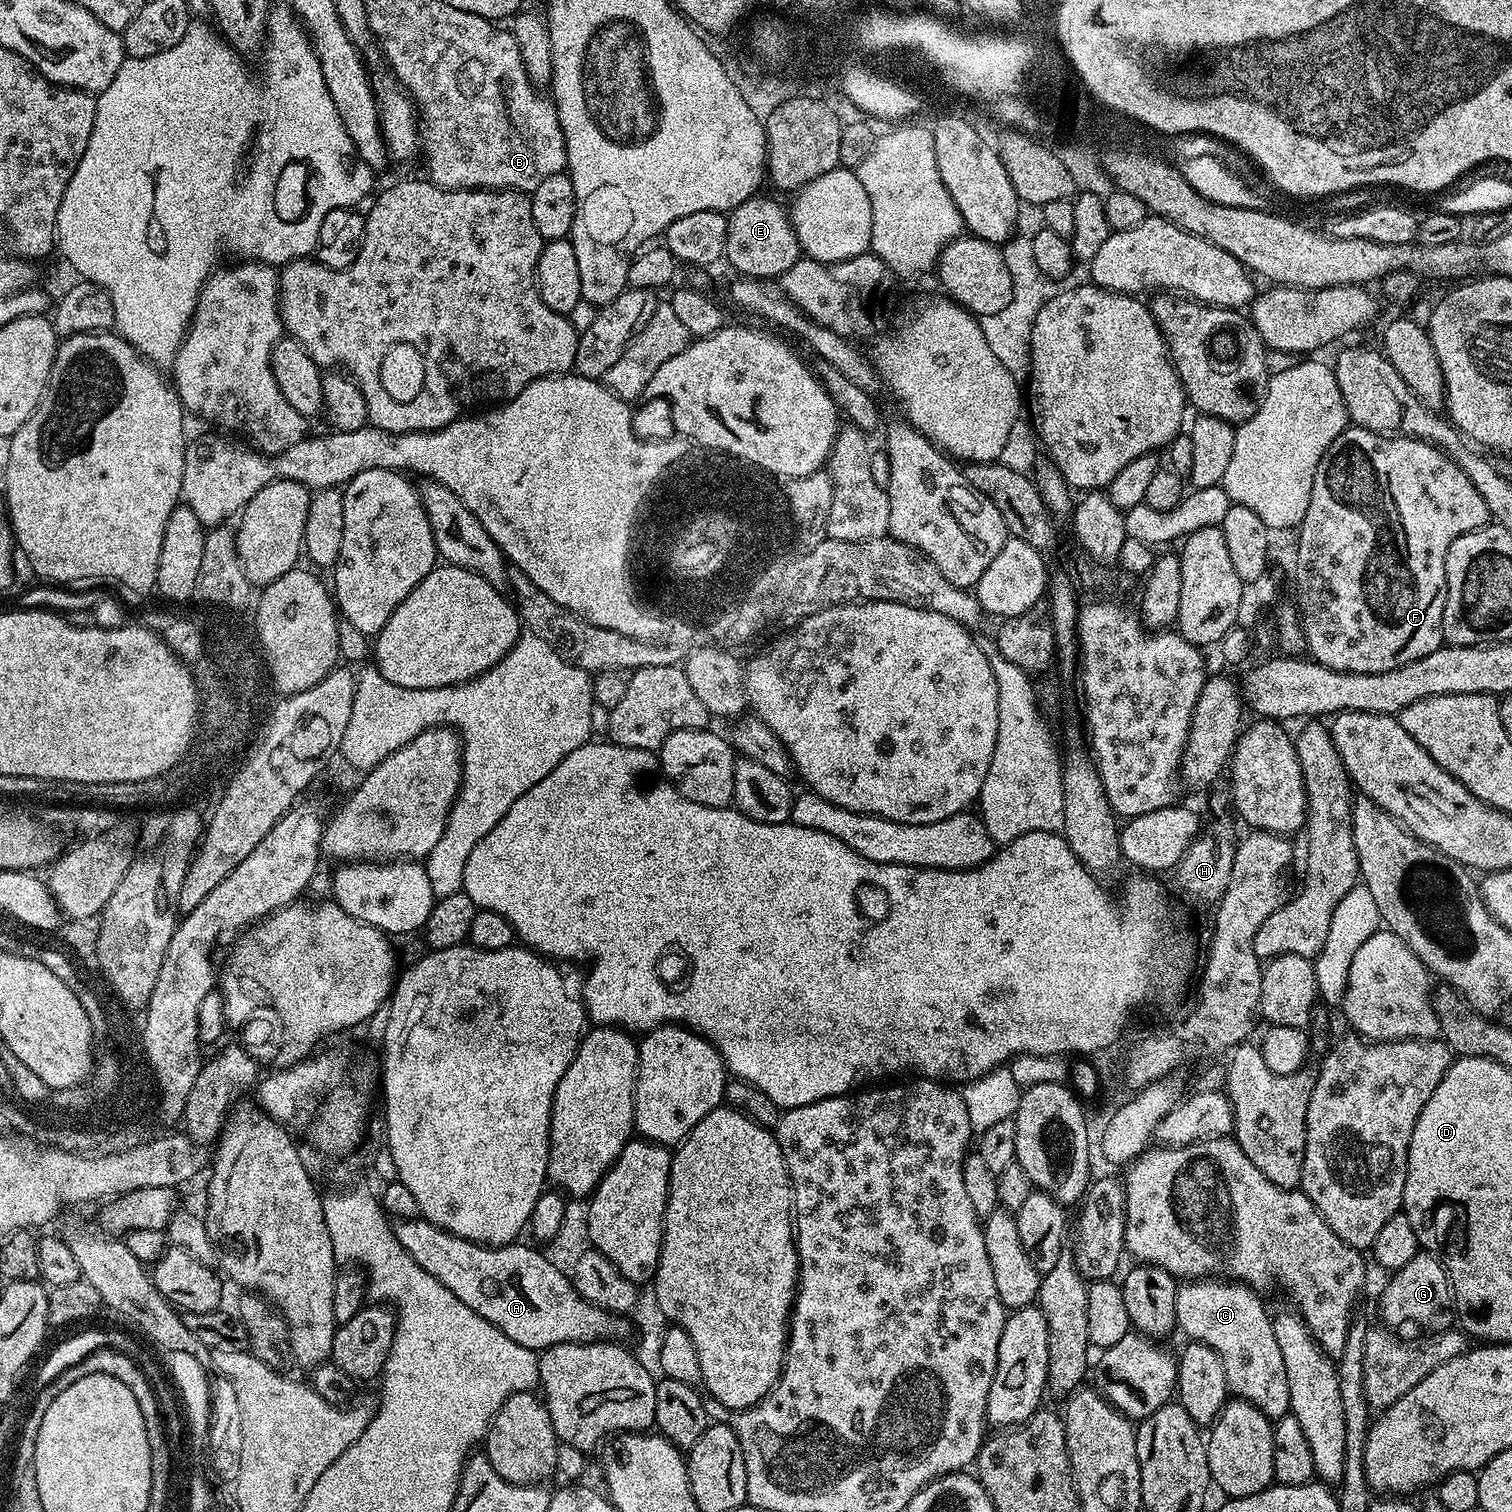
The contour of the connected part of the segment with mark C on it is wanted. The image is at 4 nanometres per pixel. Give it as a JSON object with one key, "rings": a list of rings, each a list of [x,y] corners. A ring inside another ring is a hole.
{"rings":[[[1201,1278],[1181,1283],[1176,1289],[1176,1328],[1188,1335],[1189,1341],[1210,1346],[1222,1358],[1226,1370],[1226,1382],[1233,1397],[1250,1402],[1269,1420],[1275,1422],[1290,1412],[1290,1385],[1286,1382],[1286,1362],[1282,1362],[1282,1350],[1278,1350],[1278,1338],[1274,1338],[1274,1326],[1270,1312],[1264,1309],[1259,1295],[1247,1284],[1227,1278]]]}

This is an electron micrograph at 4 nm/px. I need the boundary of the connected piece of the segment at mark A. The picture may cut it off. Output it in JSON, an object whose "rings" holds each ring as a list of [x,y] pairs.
{"rings":[[[423,1218],[401,1220],[394,1228],[402,1248],[426,1274],[438,1278],[454,1298],[466,1302],[486,1322],[498,1326],[518,1346],[533,1350],[559,1344],[608,1342],[630,1332],[623,1315],[592,1304],[578,1294],[569,1273],[549,1262],[531,1243],[485,1246],[458,1238]]]}

